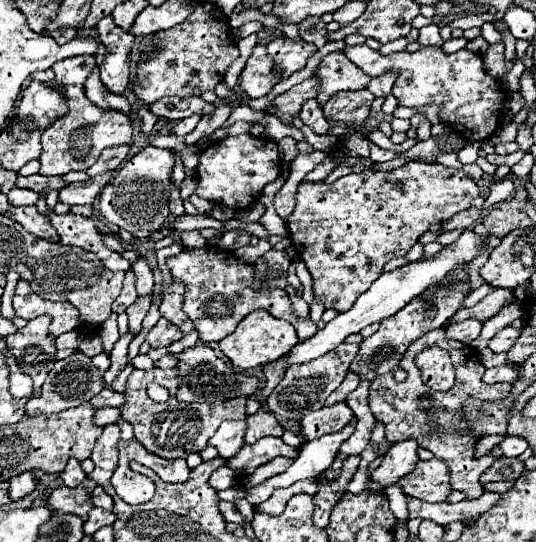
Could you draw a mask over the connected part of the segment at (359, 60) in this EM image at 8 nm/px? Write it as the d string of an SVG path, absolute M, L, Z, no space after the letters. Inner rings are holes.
M345 45L343 53L369 77L379 77L387 71L397 71L399 75L391 93L397 97L399 105L411 109L437 105L441 121L451 125L451 129L459 133L465 141L483 141L499 129L507 95L499 87L499 81L493 79L483 67L483 57L473 51L461 49L457 53L445 53L443 47L431 45L421 47L415 53L401 51L381 55L379 51L367 45Z

